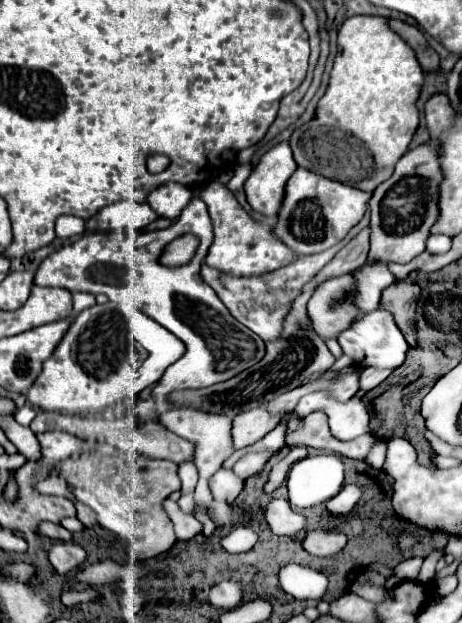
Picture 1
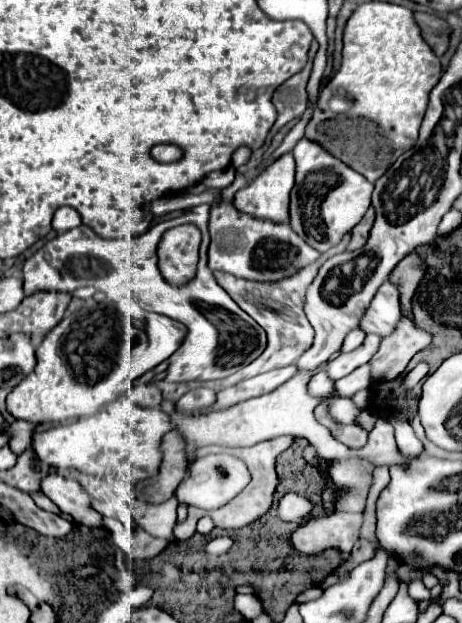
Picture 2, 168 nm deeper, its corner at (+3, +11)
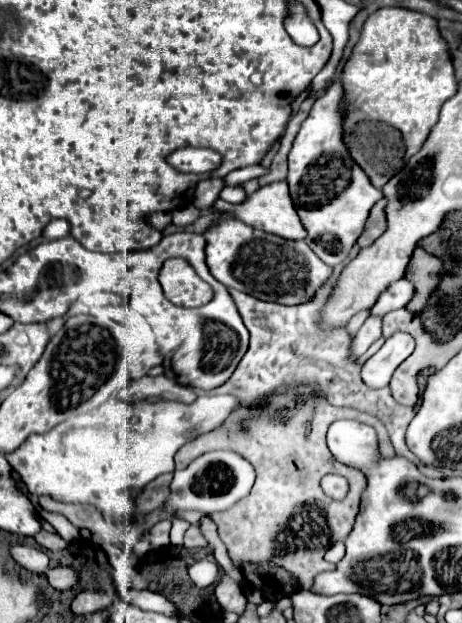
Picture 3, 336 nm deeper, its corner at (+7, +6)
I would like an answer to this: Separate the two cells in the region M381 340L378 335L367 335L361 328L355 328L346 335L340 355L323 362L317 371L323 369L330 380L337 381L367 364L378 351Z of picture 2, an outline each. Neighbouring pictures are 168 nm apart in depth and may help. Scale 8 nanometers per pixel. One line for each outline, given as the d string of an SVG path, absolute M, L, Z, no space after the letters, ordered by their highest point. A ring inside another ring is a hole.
M355 328L355 330L351 330L351 332L346 335L343 345L341 346L341 353L347 353L361 345L364 340L364 337L367 334L361 328Z
M366 335L361 345L347 353L340 353L332 360L323 362L317 371L323 369L330 380L337 381L359 368L359 366L367 364L378 351L381 340L382 337L378 335Z

